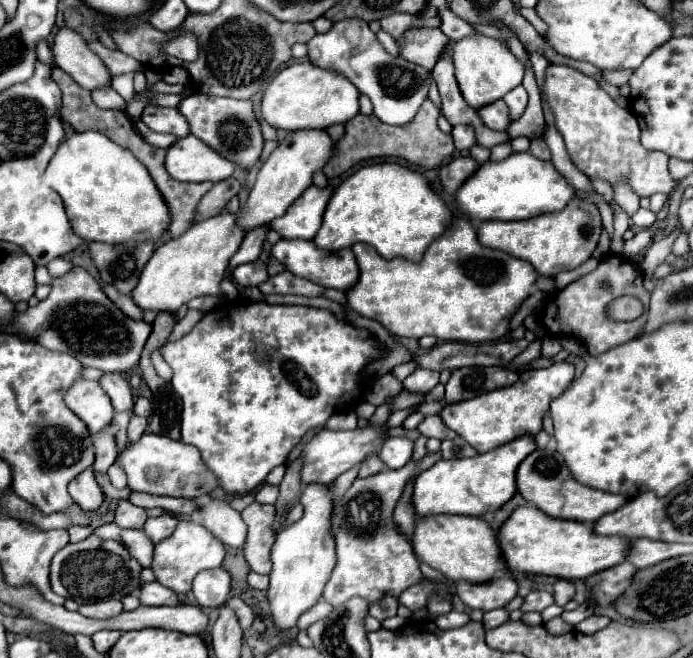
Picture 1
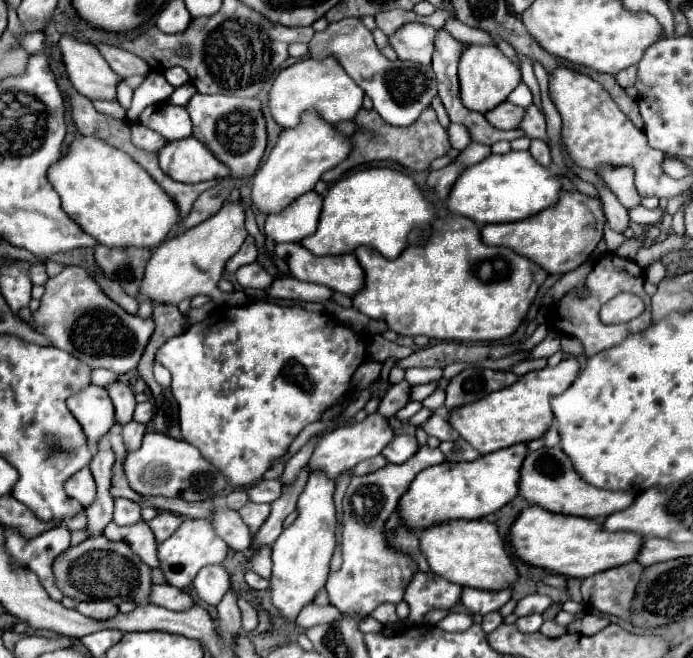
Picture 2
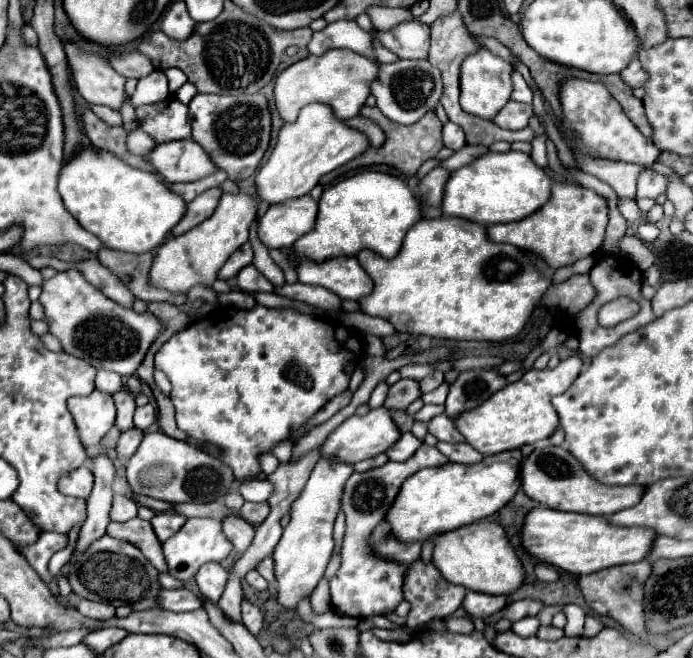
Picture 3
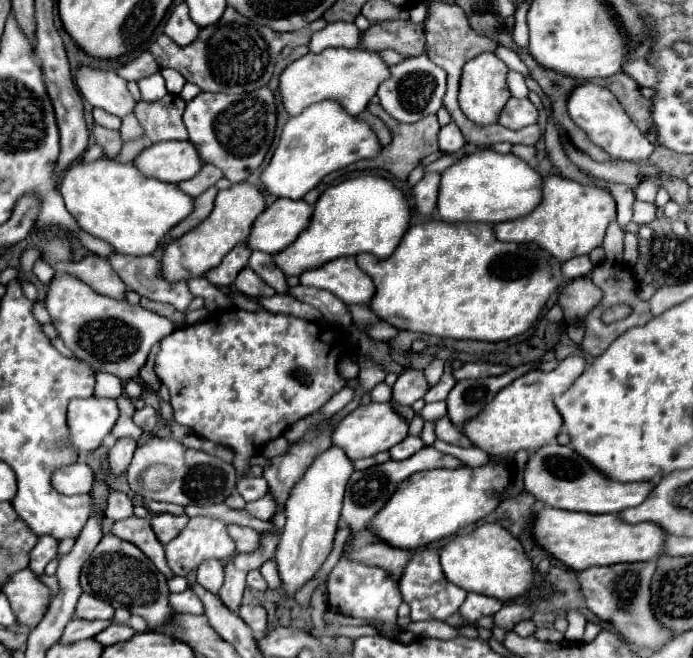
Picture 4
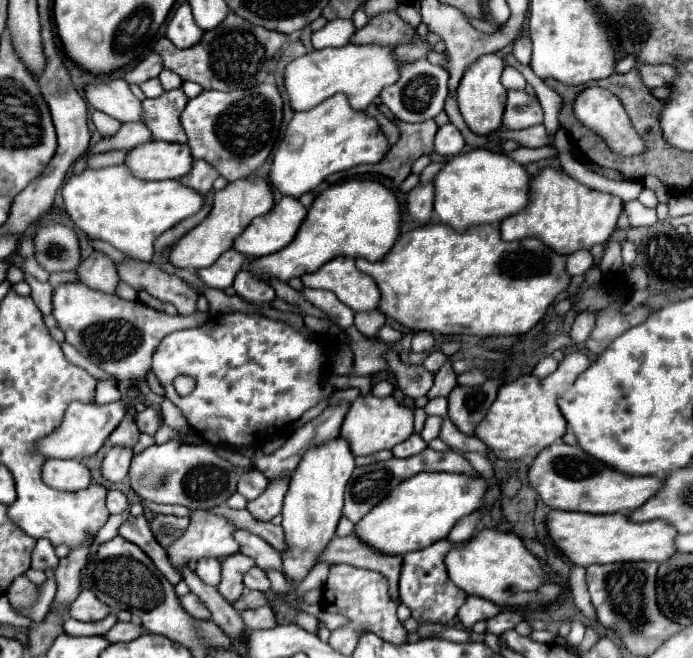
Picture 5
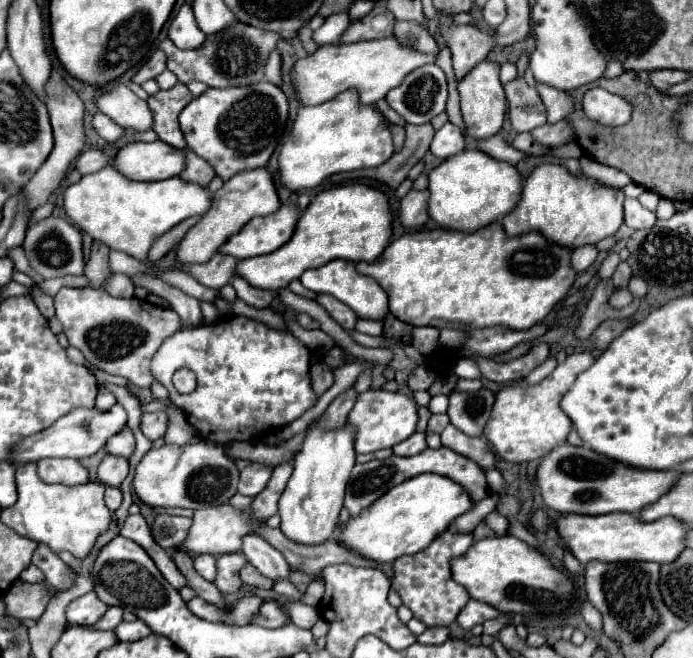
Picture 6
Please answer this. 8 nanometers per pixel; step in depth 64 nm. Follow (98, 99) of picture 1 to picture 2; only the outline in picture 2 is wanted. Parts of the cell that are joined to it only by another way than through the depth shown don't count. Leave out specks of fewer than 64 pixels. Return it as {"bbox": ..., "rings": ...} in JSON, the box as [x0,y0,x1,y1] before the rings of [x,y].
{"bbox":[93,100,125,119],"rings":[[[95,100],[93,101],[93,105],[96,110],[102,114],[108,114],[112,116],[114,119],[124,119],[125,117],[125,110],[120,105],[117,100],[114,101],[102,101],[102,100]]]}

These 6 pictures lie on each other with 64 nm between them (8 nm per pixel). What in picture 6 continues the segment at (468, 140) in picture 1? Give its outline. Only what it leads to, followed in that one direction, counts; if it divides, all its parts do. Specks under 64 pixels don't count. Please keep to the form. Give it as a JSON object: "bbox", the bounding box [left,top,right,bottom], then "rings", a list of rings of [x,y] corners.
{"bbox":[430,122,464,158],"rings":[[[446,122],[440,130],[436,130],[432,146],[430,146],[430,152],[434,156],[448,158],[448,156],[454,156],[454,154],[458,154],[462,150],[464,150],[464,136],[454,124]]]}

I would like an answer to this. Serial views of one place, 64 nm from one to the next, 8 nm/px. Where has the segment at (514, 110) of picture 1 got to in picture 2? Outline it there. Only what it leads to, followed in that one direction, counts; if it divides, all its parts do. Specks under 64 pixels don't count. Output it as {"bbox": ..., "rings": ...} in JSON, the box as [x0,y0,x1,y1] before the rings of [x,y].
{"bbox":[506,82,532,108],"rings":[[[520,82],[518,84],[518,88],[506,98],[510,104],[516,104],[516,106],[520,106],[520,108],[526,108],[526,106],[530,106],[532,104],[532,94],[530,94],[530,88],[524,84],[524,82]]]}

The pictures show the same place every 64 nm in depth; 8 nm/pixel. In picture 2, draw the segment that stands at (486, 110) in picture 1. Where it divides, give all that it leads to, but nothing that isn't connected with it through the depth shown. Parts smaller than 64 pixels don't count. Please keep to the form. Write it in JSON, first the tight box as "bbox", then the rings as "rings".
{"bbox":[484,102,524,130],"rings":[[[502,102],[494,110],[488,110],[484,116],[498,130],[512,130],[520,124],[522,114],[524,114],[522,108],[510,104],[510,102]]]}

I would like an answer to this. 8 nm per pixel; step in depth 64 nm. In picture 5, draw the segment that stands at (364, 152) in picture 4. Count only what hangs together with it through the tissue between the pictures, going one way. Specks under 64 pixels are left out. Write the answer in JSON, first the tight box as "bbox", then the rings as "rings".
{"bbox":[268,94,390,198],"rings":[[[336,94],[312,110],[294,114],[274,154],[268,180],[280,194],[298,198],[304,192],[314,190],[328,174],[342,172],[358,164],[380,162],[386,156],[388,148],[390,144],[380,132],[376,120],[364,112],[352,110],[346,96]]]}

